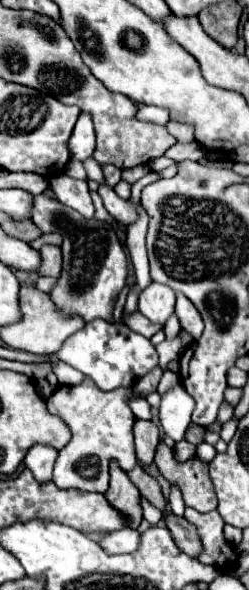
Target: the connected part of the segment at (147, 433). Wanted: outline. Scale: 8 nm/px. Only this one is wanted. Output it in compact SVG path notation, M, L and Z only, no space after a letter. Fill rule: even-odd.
M135 421L133 433L137 453L155 453L159 443L159 429L151 421Z

